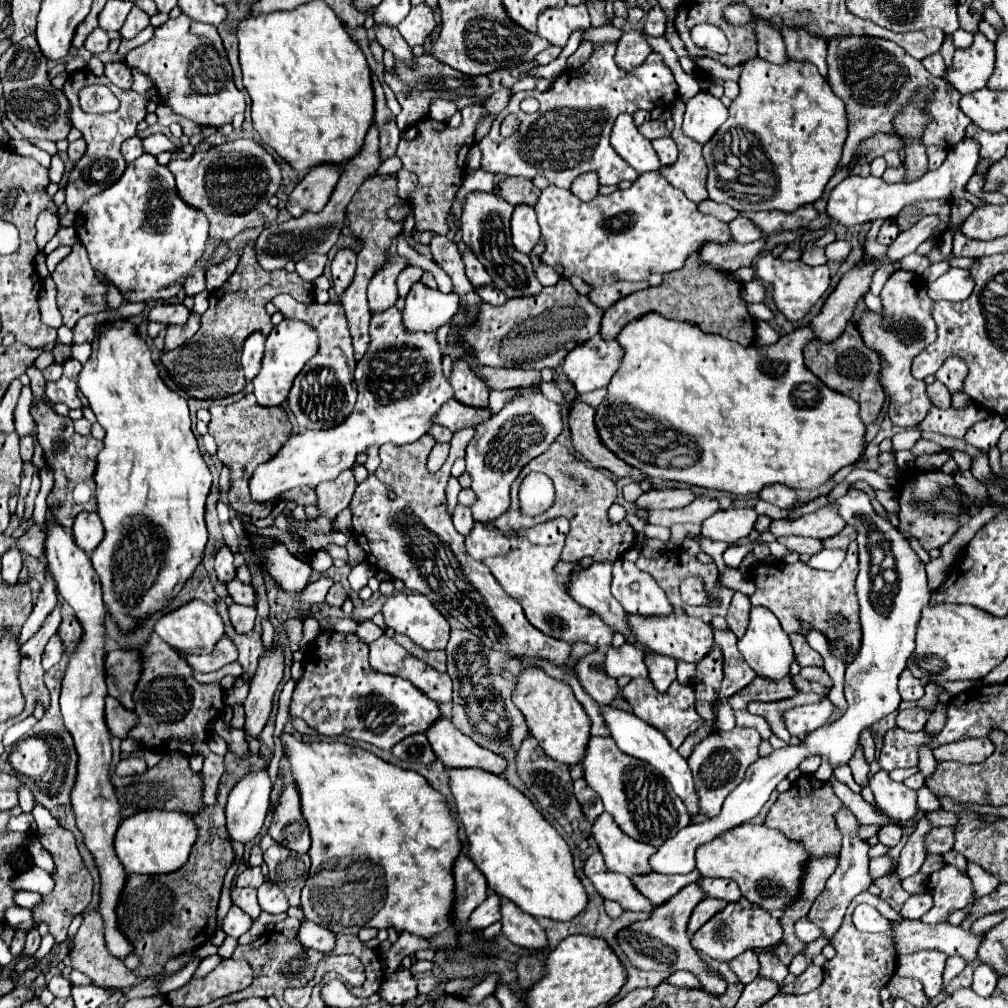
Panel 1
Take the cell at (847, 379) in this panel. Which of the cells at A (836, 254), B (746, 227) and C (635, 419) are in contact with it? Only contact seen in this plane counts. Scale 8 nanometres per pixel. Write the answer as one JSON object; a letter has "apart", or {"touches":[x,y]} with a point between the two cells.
{"A":"apart","B":"apart","C":{"touches":[830,387]}}

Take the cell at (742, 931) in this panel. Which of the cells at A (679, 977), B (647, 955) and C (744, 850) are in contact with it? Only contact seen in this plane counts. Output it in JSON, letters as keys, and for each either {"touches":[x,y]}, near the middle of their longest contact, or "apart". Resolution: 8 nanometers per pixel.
{"A":"apart","B":{"touches":[692,945]},"C":{"touches":[757,905]}}

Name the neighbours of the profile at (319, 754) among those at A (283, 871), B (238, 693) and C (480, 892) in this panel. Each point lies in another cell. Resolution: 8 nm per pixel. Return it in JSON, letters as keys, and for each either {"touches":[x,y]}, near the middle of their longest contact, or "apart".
{"A":{"touches":[305,880]},"B":"apart","C":{"touches":[454,890]}}

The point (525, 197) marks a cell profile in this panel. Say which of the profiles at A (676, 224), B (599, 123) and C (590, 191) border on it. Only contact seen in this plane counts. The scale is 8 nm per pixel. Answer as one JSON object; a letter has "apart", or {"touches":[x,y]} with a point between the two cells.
{"A":{"touches":[538,198]},"B":{"touches":[520,176]},"C":"apart"}

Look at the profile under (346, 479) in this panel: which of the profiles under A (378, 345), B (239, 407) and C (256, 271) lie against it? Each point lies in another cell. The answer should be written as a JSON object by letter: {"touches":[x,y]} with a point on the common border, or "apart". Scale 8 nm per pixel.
{"A":{"touches":[333,478]},"B":{"touches":[316,495]},"C":"apart"}

